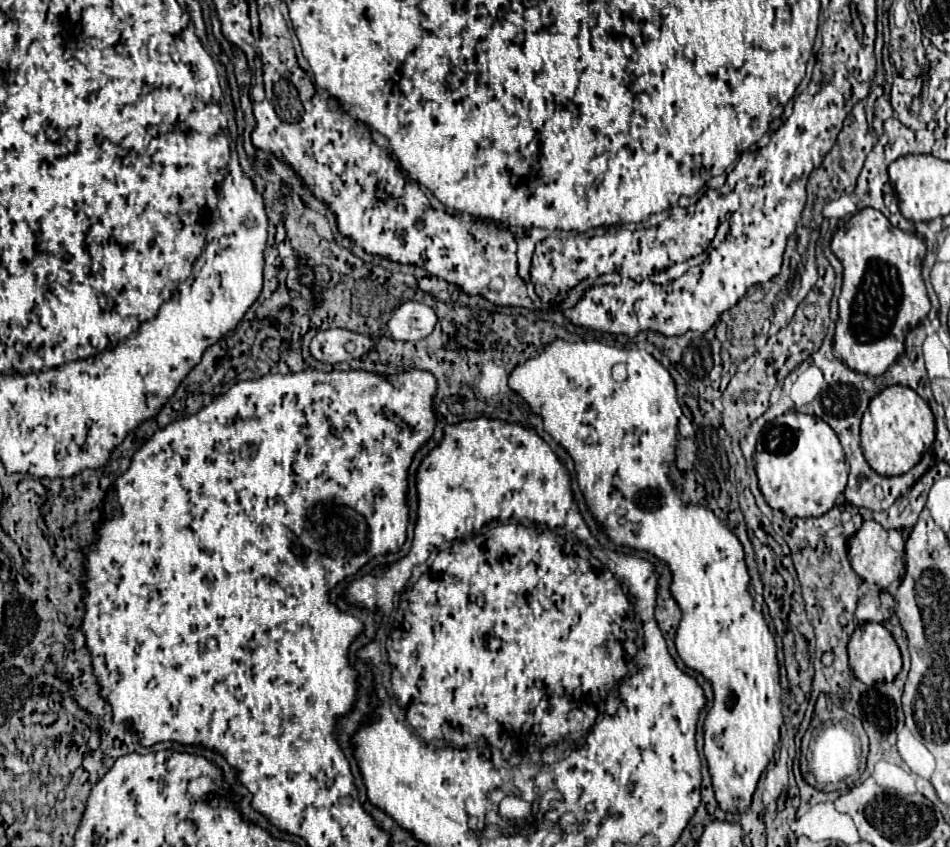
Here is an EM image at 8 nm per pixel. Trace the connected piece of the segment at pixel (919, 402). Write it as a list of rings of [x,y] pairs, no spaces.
[[[892,385],[880,391],[862,417],[860,445],[870,467],[884,477],[908,473],[924,455],[926,447],[934,443],[934,415],[928,403],[910,387]]]

